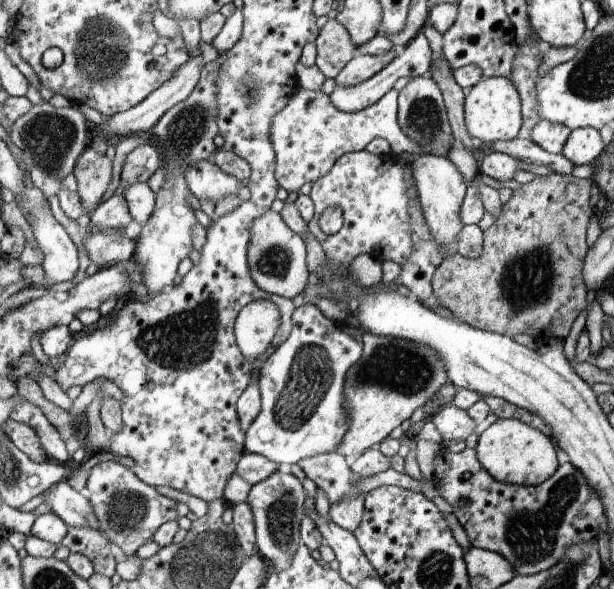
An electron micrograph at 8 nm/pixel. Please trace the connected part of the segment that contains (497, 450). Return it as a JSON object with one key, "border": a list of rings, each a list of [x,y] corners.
{"border":[[[515,417],[498,418],[479,435],[475,449],[481,466],[498,483],[535,486],[552,477],[560,465],[558,451],[554,449],[550,437]]]}

